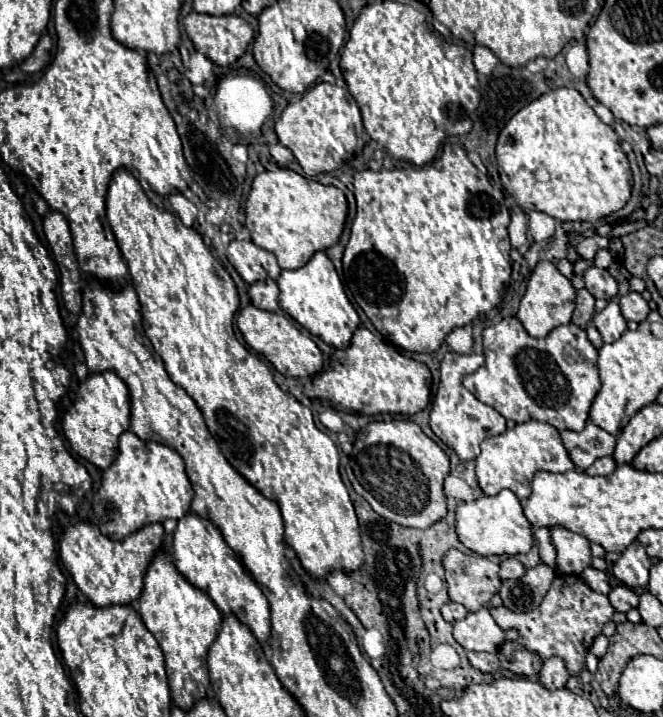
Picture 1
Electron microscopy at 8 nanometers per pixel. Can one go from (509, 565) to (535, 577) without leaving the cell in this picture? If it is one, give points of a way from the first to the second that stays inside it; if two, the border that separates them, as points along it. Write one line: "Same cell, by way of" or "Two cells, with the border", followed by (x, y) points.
Two cells, with the border (503, 581), (518, 580), (518, 578), (522, 578), (522, 576), (526, 573), (527, 570)

